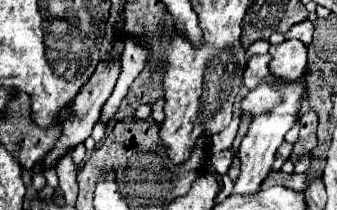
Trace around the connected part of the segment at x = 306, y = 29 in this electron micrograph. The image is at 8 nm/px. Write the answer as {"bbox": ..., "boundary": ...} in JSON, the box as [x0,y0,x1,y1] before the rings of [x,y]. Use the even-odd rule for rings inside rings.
{"bbox":[285,20,313,46],"boundary":[[[309,20],[295,24],[295,26],[285,34],[285,38],[297,38],[297,40],[301,40],[305,46],[311,44],[311,36],[313,36],[313,24],[311,24]]]}

